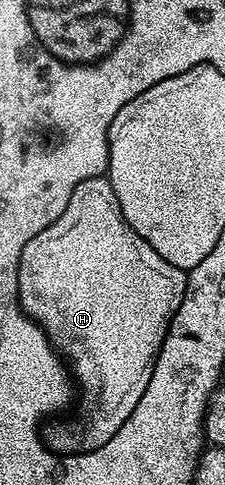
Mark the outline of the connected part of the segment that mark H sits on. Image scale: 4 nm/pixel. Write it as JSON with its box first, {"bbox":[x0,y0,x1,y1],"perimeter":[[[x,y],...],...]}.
{"bbox":[18,175,188,452],"perimeter":[[[107,175],[95,176],[78,185],[74,194],[70,194],[70,202],[66,202],[66,210],[59,212],[55,220],[49,220],[45,228],[42,228],[38,234],[34,234],[30,238],[30,242],[26,242],[22,246],[22,258],[18,264],[20,305],[24,313],[39,324],[40,328],[48,335],[48,341],[52,343],[52,347],[66,361],[70,375],[78,385],[78,404],[80,400],[81,406],[84,407],[76,424],[53,426],[52,432],[55,435],[53,445],[57,451],[93,452],[98,446],[110,442],[110,438],[114,438],[114,434],[118,434],[118,426],[122,426],[122,422],[126,422],[126,418],[130,418],[130,414],[134,414],[134,406],[138,406],[138,398],[142,398],[142,394],[146,394],[146,386],[150,386],[150,374],[154,370],[154,362],[158,358],[160,347],[166,338],[170,322],[182,302],[187,285],[188,272],[178,266],[170,266],[170,262],[166,262],[166,258],[162,258],[162,254],[158,254],[158,250],[154,250],[154,246],[150,246],[150,242],[146,242],[146,238],[138,235],[134,226],[130,226],[130,222],[126,222],[126,218],[122,214],[122,206],[118,206],[118,198],[114,198],[114,190],[110,186]]]}

